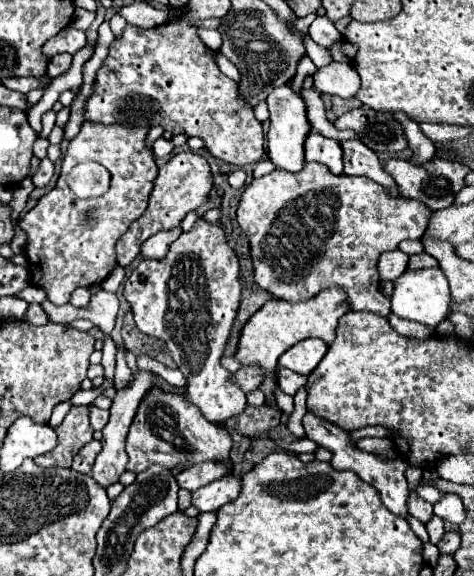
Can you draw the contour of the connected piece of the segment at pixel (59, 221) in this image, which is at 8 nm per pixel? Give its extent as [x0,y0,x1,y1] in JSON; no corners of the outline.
[17,121,157,305]

